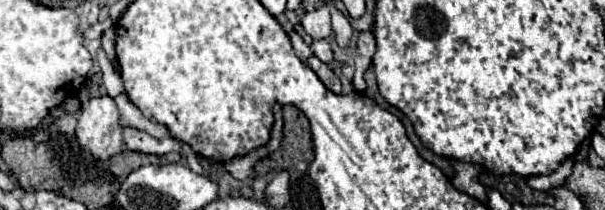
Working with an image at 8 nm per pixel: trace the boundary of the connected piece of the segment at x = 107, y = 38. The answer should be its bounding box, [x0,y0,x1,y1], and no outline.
[102,28,116,60]

